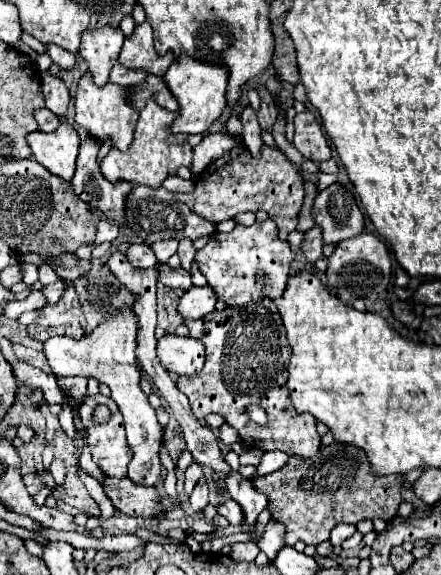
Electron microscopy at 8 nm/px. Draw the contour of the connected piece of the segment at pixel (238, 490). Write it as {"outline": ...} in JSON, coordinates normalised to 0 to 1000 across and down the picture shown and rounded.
{"outline":[[[519,821],[506,838],[510,838],[515,859],[551,887],[551,901],[556,901],[551,915],[578,911],[587,890],[605,880],[605,863],[596,863],[592,856],[578,856],[578,849],[569,849],[569,835],[551,831],[542,821]]]}

